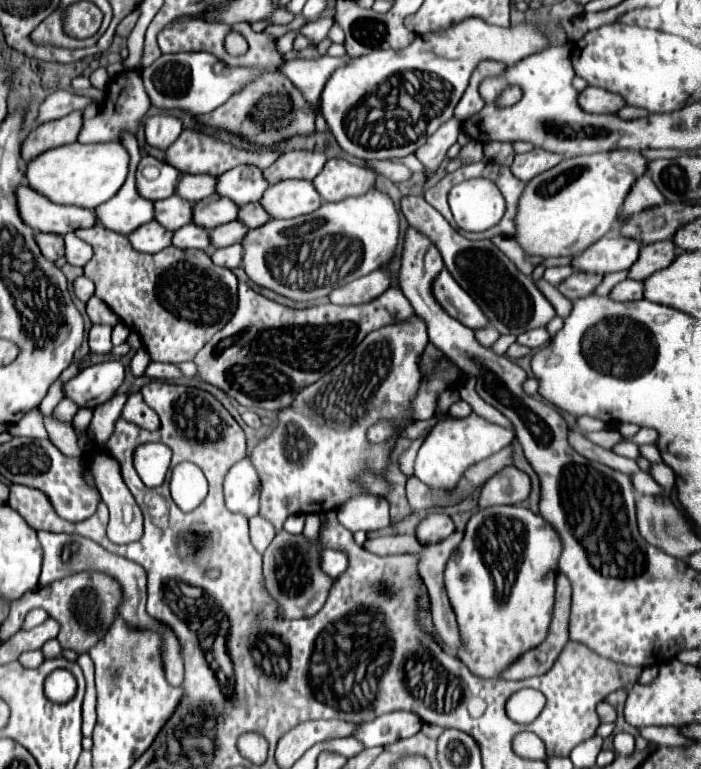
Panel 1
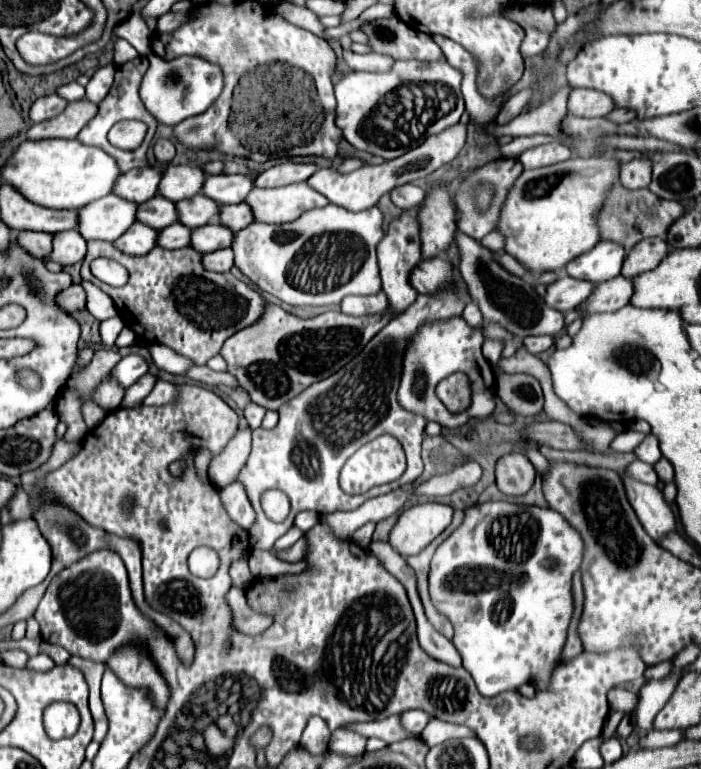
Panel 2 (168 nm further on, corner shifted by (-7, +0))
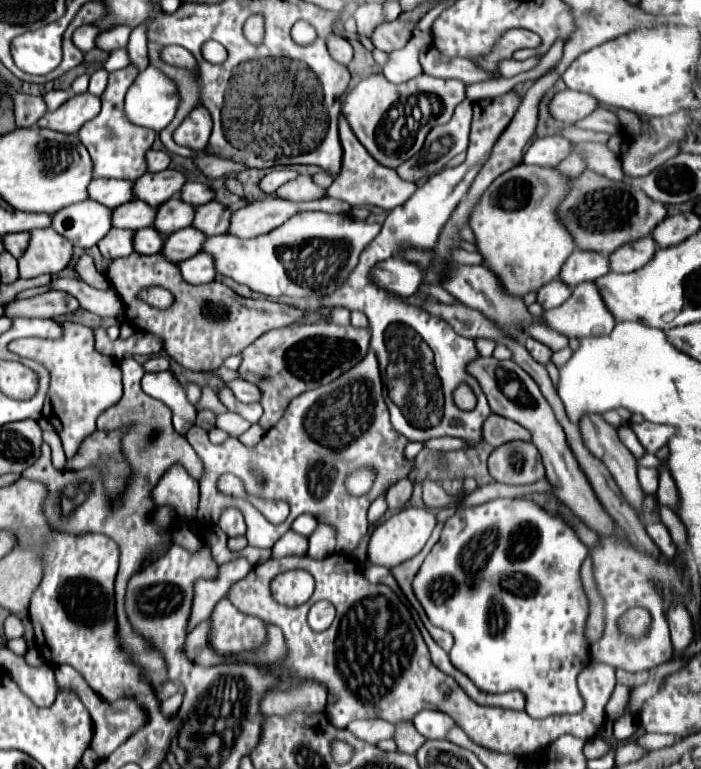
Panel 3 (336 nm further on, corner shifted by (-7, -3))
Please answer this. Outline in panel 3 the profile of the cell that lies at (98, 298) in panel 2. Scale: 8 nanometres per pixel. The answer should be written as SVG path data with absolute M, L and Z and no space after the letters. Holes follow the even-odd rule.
M82 256L82 258L76 262L76 270L78 270L80 278L82 278L86 284L90 284L92 288L96 288L96 290L108 290L108 288L110 288L108 280L104 280L104 276L94 268L90 256Z

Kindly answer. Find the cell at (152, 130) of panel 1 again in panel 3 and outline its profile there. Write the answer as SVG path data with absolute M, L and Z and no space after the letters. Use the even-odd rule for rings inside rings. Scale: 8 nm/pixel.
M148 150L148 172L162 172L170 164L170 156L166 152Z

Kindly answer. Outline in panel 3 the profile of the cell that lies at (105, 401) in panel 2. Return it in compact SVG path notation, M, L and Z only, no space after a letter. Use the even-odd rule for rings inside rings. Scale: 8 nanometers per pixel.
M66 322L64 326L64 336L60 340L44 340L44 338L22 338L16 340L12 344L8 344L8 350L18 352L22 358L32 358L40 364L44 364L50 370L50 390L44 402L42 416L52 422L52 426L56 428L60 440L62 440L62 448L66 452L66 458L72 458L78 450L78 446L82 444L82 440L86 436L90 436L96 430L96 418L110 406L114 406L120 398L122 398L122 374L120 374L120 366L116 360L96 352L94 348L94 332L82 324L74 324L74 322Z

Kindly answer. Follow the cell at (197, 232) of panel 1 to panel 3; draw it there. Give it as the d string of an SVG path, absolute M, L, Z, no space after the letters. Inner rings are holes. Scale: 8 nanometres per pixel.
M144 228L136 232L136 252L140 254L160 254L166 242L166 234L156 228Z

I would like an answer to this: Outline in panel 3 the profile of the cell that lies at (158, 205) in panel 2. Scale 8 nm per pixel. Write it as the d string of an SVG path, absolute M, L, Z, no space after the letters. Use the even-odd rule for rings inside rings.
M132 200L132 204L124 204L114 212L116 216L112 218L116 220L116 228L140 230L140 228L154 226L154 220L156 220L156 208L142 200Z

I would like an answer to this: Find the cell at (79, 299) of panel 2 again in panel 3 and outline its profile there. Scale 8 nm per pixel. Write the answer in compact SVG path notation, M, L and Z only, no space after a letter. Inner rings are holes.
M44 292L34 298L16 300L6 306L6 316L28 316L28 318L54 318L68 314L70 308L76 310L80 304L76 298L68 296L66 292Z

